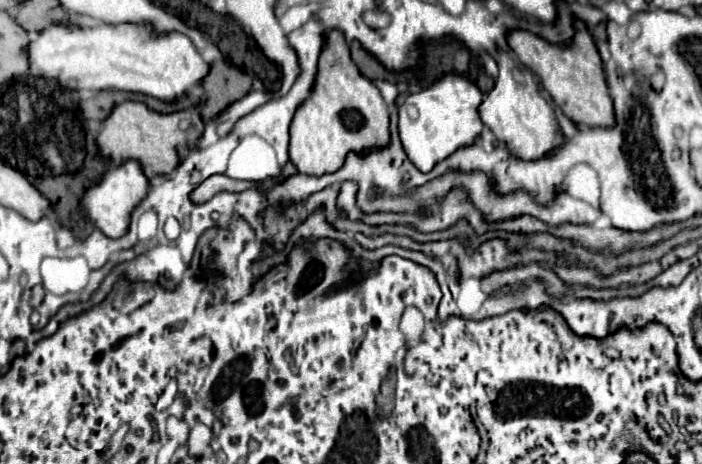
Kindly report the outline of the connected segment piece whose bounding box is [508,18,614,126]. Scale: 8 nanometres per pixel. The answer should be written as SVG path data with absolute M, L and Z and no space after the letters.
M574 18L574 40L572 46L552 44L528 30L512 30L508 32L508 46L518 56L518 60L530 68L542 82L544 90L552 96L554 104L574 122L586 126L612 126L614 110L608 94L608 86L604 80L604 72L600 68L600 54L594 46L586 24L580 18Z

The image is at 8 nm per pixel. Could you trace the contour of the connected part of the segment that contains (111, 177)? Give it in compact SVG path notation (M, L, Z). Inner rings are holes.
M128 160L116 168L108 168L100 182L88 186L84 190L84 198L80 198L80 206L86 212L88 220L102 230L108 238L120 238L126 234L128 224L130 224L130 212L134 206L146 196L148 192L148 178L142 172L142 166L136 160Z

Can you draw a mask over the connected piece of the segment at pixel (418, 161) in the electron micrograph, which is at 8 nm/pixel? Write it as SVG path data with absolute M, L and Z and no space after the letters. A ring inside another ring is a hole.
M446 74L446 78L438 78L430 88L406 96L404 104L398 106L398 132L404 152L418 170L430 172L436 162L448 158L456 148L474 142L482 132L482 120L478 116L480 102L480 88L456 74Z

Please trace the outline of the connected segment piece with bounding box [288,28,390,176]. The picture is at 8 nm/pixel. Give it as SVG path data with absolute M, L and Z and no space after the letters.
M338 28L324 34L324 46L318 58L318 72L310 96L298 106L290 126L290 160L304 174L336 172L350 150L382 148L388 136L388 106L374 82L360 74L350 56L350 44Z

